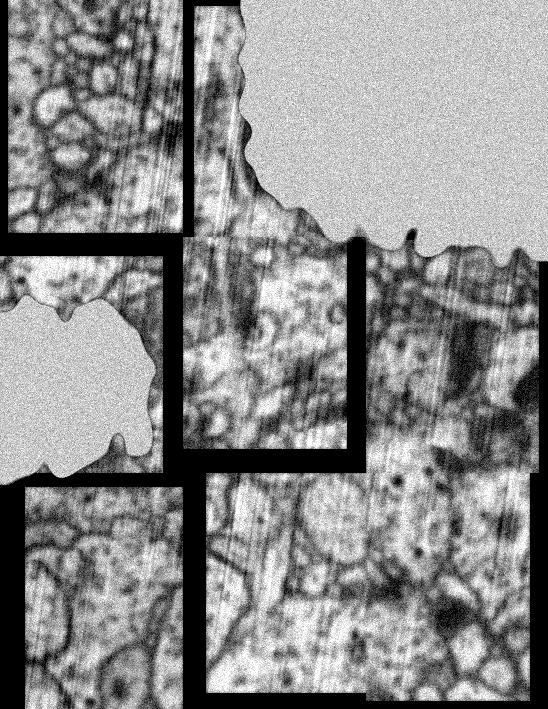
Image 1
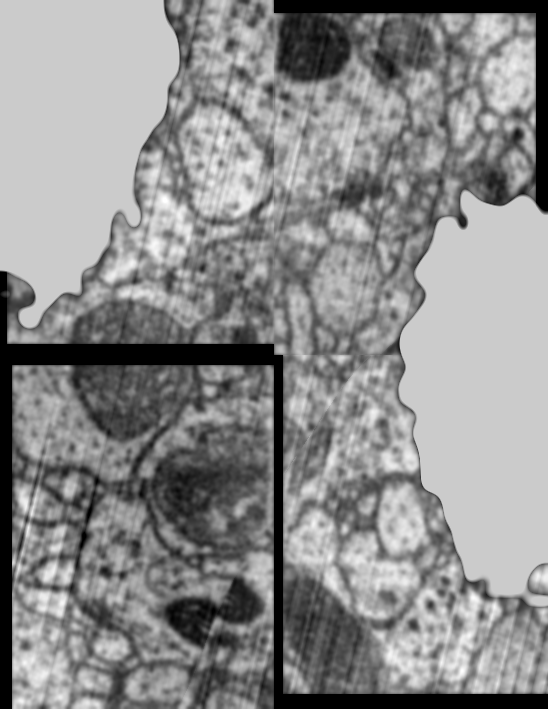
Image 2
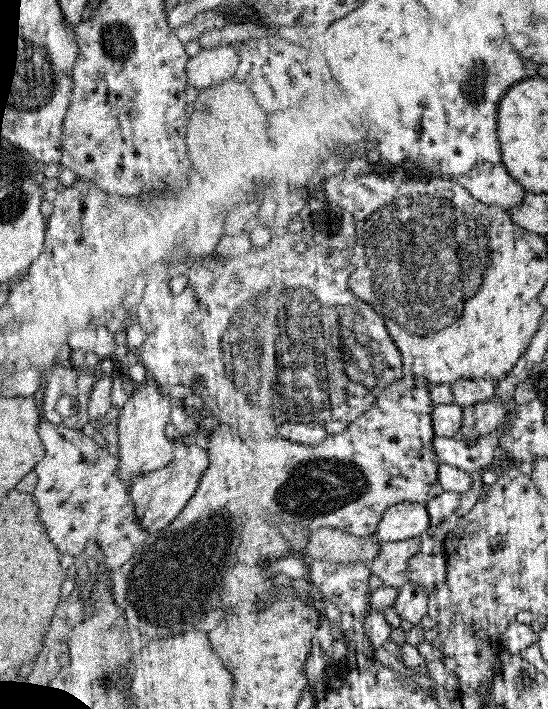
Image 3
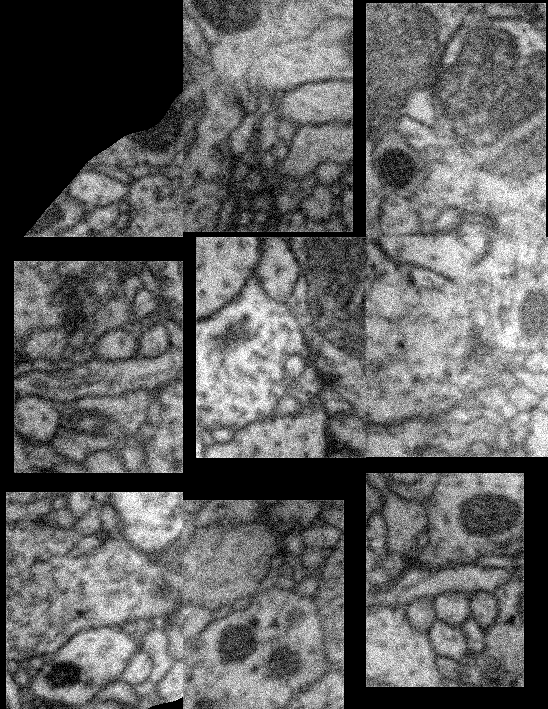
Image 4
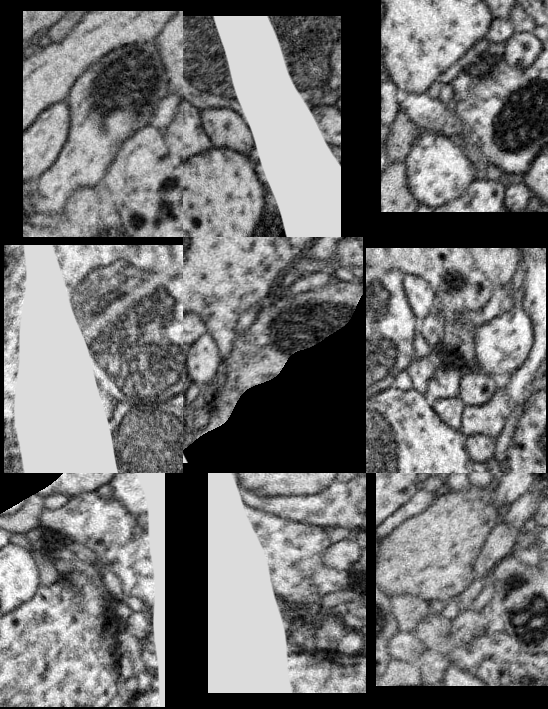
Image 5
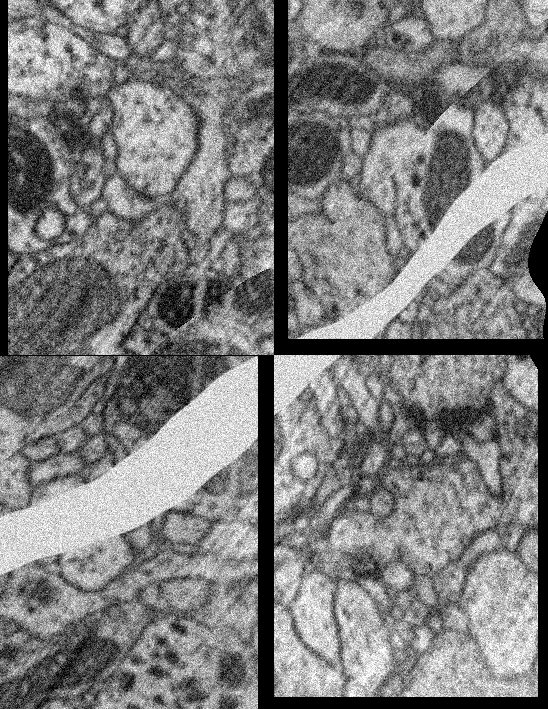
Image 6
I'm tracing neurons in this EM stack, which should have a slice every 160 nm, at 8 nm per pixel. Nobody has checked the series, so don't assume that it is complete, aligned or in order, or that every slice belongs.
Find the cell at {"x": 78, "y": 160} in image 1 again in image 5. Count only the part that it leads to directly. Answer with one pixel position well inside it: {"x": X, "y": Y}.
{"x": 503, "y": 345}

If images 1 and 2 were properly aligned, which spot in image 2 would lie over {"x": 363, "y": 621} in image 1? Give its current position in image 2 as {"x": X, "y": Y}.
{"x": 368, "y": 169}

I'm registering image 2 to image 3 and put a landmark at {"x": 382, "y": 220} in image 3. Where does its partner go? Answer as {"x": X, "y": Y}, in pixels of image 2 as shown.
{"x": 172, "y": 325}

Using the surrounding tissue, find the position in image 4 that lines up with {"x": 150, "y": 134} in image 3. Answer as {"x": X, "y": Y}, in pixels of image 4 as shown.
{"x": 260, "y": 626}

